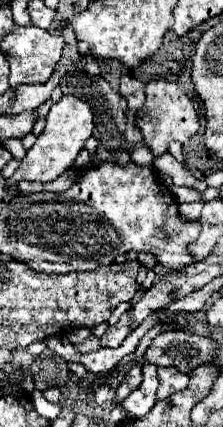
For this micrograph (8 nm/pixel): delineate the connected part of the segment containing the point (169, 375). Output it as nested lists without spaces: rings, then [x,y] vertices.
[[[159,368],[159,388],[157,388],[157,400],[165,400],[173,394],[173,390],[185,390],[185,380],[189,380],[185,374],[181,374],[175,368]]]

